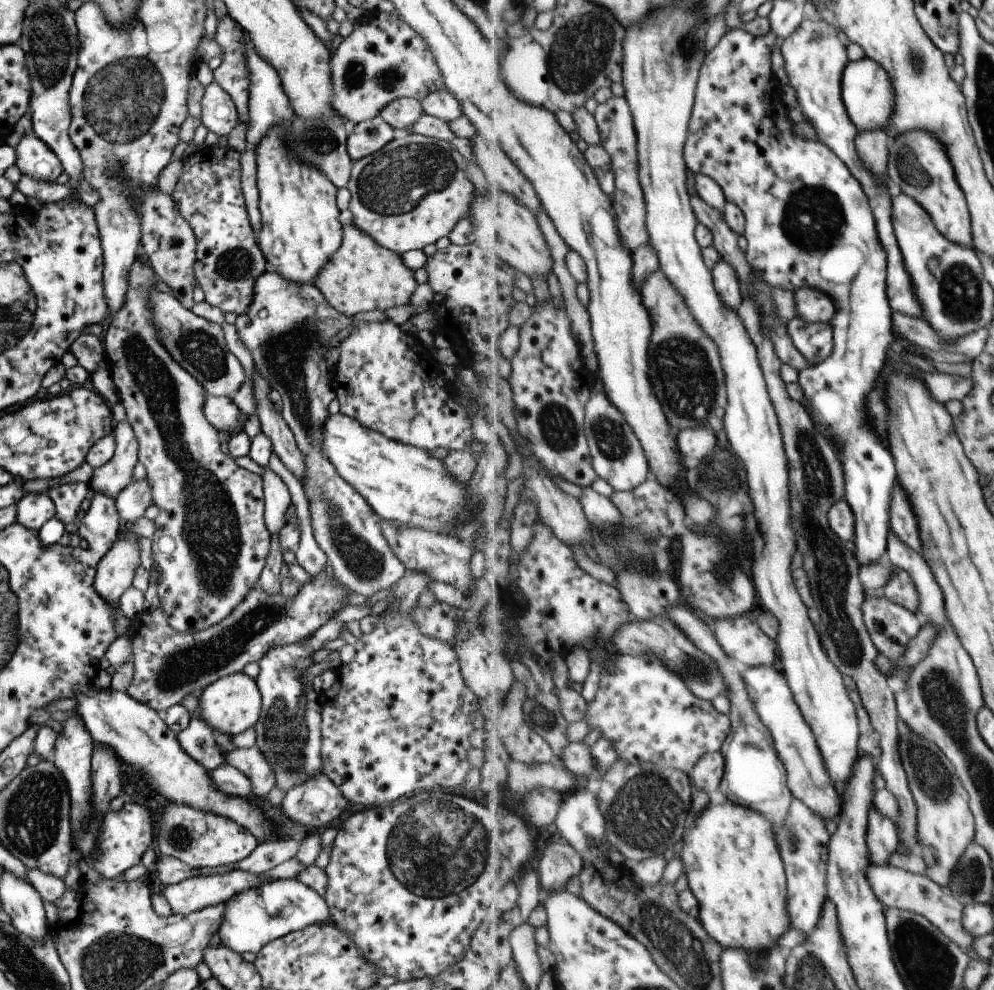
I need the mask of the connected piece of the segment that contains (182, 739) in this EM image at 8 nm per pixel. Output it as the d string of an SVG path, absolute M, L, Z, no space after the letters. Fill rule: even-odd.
M187 694L181 700L181 706L189 712L189 724L174 736L183 752L193 761L206 771L213 771L216 767L225 765L224 755L234 748L231 748L230 736L213 732L213 728L207 728L207 724L195 716L197 698L198 696Z

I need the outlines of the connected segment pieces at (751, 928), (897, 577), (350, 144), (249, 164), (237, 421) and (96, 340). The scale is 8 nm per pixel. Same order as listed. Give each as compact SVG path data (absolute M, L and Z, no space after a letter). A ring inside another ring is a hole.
M727 801L724 804L708 804L687 824L687 832L682 841L680 858L690 890L700 904L700 922L708 934L725 948L745 948L745 950L769 950L790 929L788 908L788 877L780 846L775 842L774 828L761 813L761 809L746 804Z
M895 566L895 572L882 592L889 600L904 605L913 613L919 613L920 593L917 592L917 586L913 578L909 576L909 572Z
M379 116L352 124L348 131L346 154L352 162L377 152L396 136L395 131Z
M255 148L253 150L245 149L239 158L240 164L240 186L242 190L242 198L245 202L245 210L249 216L249 224L253 234L257 235L259 224L258 210L258 191L256 188L256 170L255 166Z
M205 394L203 416L218 432L238 433L243 430L242 415L228 397Z
M82 333L73 340L68 352L73 354L76 365L81 366L87 373L106 367L101 338L93 334Z

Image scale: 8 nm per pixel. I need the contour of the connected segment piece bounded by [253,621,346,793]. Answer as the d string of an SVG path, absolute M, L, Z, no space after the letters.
M328 621L326 624L321 624L321 627L317 628L317 631L313 632L309 638L305 639L305 642L269 648L269 651L265 652L265 655L258 661L258 674L255 676L254 682L257 684L260 693L261 707L259 718L257 718L253 727L256 733L255 746L259 748L261 756L269 764L269 768L273 770L274 785L284 793L293 786L299 786L301 782L305 782L309 776L321 772L322 764L319 755L321 748L321 708L318 703L318 694L313 692L308 681L299 680L298 675L305 667L311 664L309 655L313 654L315 650L323 649L327 642L339 639L345 629L341 622Z

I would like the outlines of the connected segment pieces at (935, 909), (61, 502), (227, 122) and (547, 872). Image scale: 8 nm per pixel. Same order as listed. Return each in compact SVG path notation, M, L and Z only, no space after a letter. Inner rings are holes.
M871 864L867 876L873 892L880 898L885 908L917 912L917 914L925 916L931 924L937 926L951 940L957 942L963 951L973 949L975 936L971 932L967 932L963 926L963 912L966 906L959 903L957 898L953 898L953 894L945 887L941 887L926 875L913 874L913 872L889 865Z
M73 482L61 484L45 491L55 510L54 518L63 525L73 522L77 510L85 507L85 494L89 487L85 483Z
M212 80L203 92L199 121L207 131L217 136L227 136L237 124L237 110L231 98Z
M568 842L547 843L538 870L543 898L547 898L549 891L564 891L573 876L580 877L584 870L584 859Z

